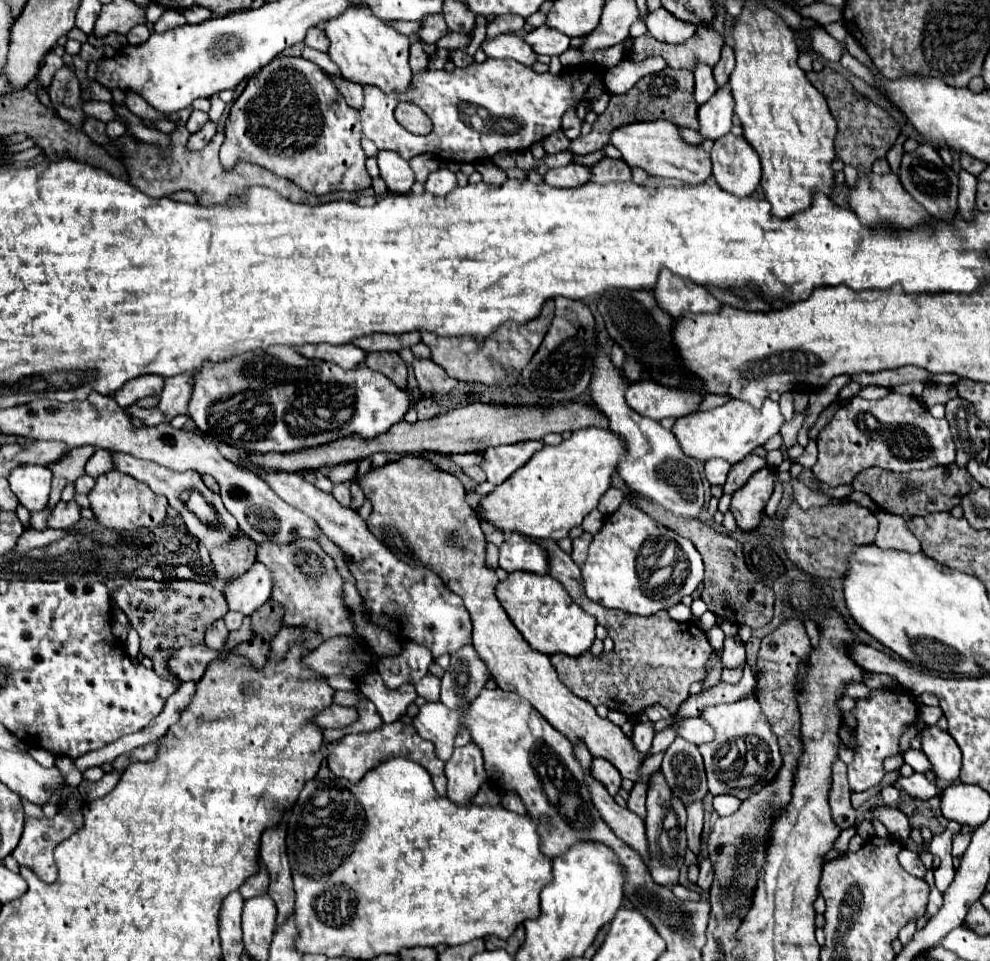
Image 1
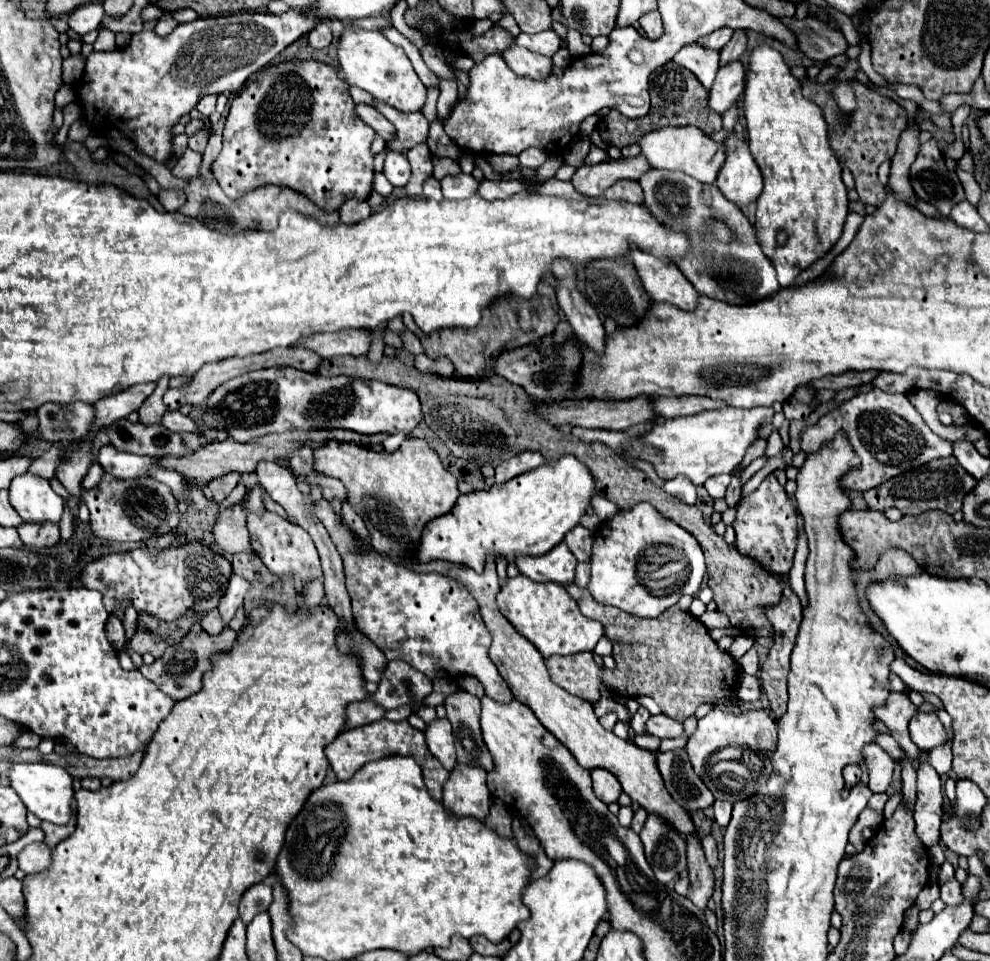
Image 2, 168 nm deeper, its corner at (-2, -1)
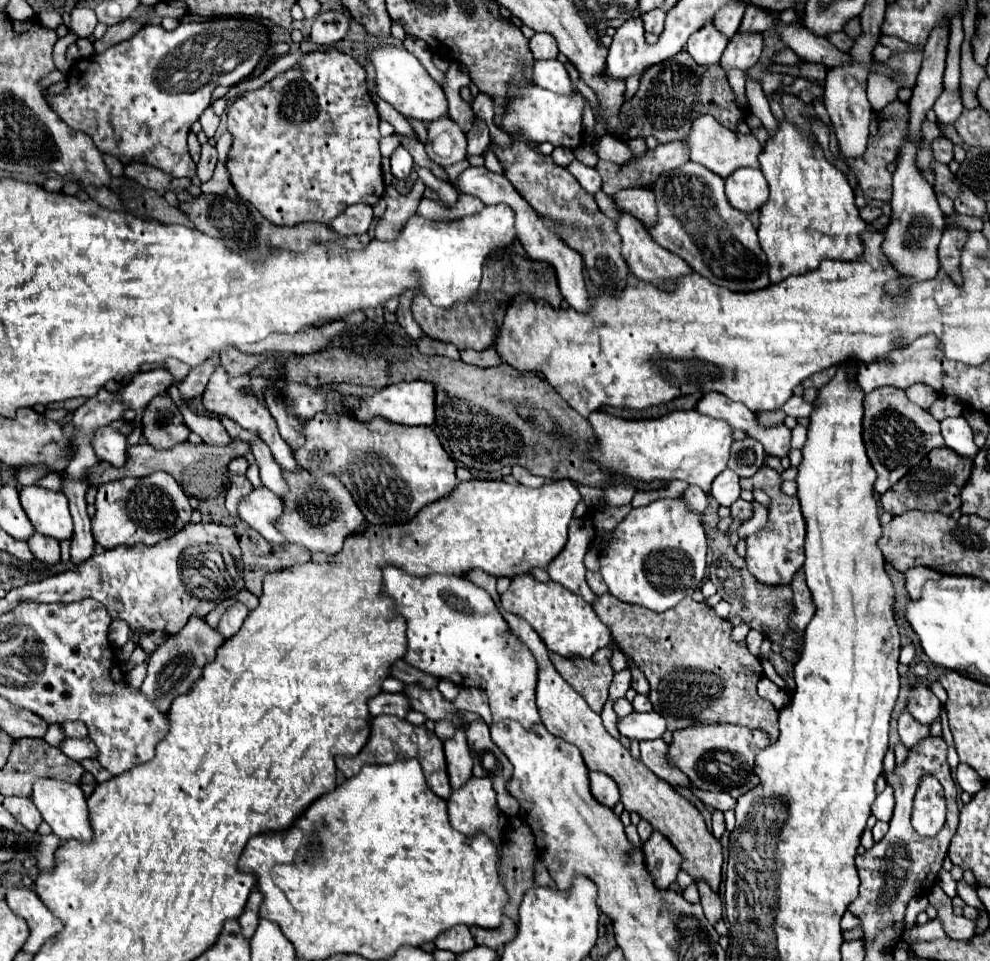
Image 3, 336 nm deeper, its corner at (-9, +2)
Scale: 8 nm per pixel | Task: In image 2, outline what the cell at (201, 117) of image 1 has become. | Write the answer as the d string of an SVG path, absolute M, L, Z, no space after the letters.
M203 120L203 128L189 138L189 148L203 152L205 146L207 146L207 140L209 140L209 126L207 126L207 122Z

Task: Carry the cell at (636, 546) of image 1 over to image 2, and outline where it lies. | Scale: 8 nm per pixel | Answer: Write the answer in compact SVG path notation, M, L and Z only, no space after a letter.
M641 502L633 510L621 510L615 518L603 522L597 528L591 554L591 580L587 590L599 604L615 606L627 614L641 618L657 618L667 608L675 606L681 596L695 596L701 588L705 572L705 556L699 542L675 522L663 518L651 504Z

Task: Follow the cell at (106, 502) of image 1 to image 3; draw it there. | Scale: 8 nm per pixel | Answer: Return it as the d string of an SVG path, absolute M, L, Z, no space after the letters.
M152 473L140 479L120 479L98 487L96 515L92 517L92 535L104 549L118 545L154 545L178 533L190 521L192 507L182 487L166 473Z

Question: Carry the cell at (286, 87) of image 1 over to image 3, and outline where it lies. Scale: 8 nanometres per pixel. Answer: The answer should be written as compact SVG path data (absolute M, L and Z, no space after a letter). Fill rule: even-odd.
M332 51L306 53L292 69L276 75L264 87L236 97L228 113L228 131L234 137L226 167L236 193L250 201L270 223L294 227L316 221L328 223L346 207L356 203L376 205L384 195L380 169L378 111L366 87L366 71L350 55ZM324 123L334 123L334 133L326 133Z

